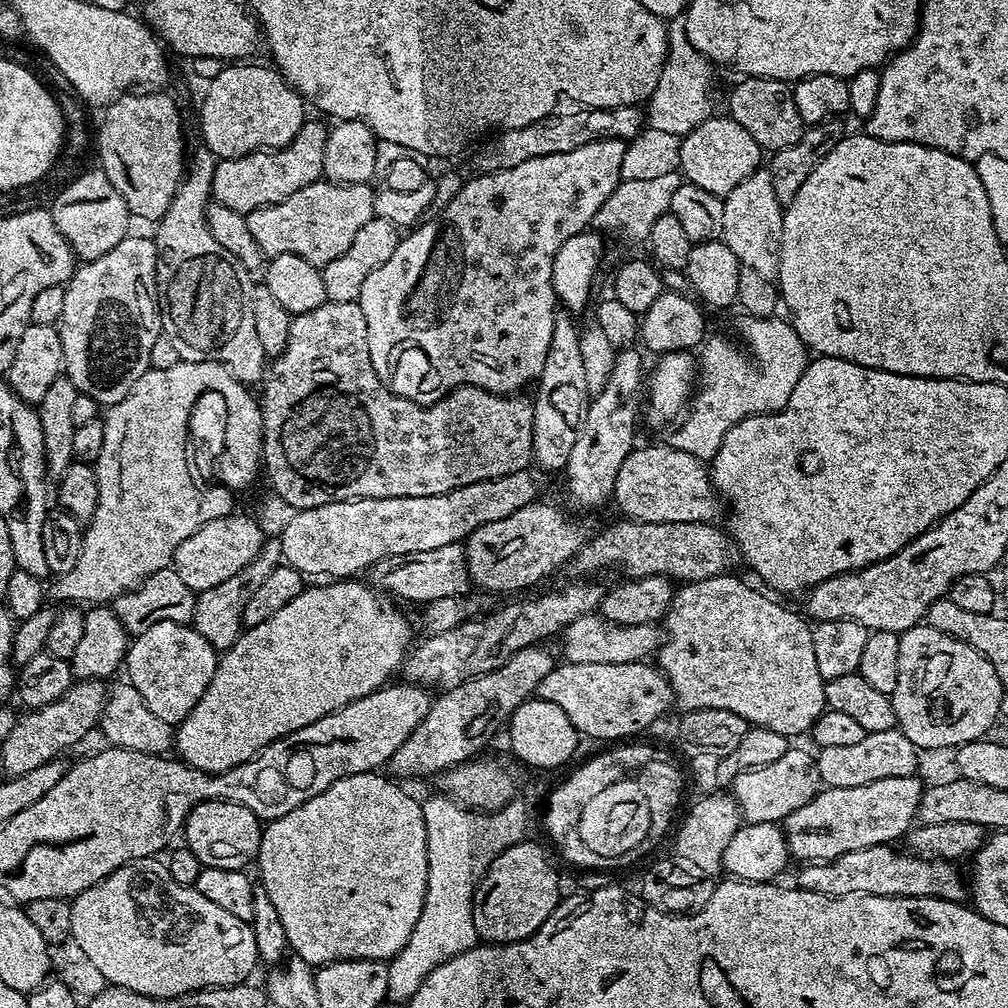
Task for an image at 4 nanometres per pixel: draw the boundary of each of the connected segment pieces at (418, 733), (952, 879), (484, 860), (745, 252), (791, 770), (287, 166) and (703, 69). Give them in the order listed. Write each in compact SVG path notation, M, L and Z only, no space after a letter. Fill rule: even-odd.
M533 646L518 650L518 654L514 654L506 663L498 666L498 670L482 674L478 678L470 678L458 686L441 691L440 697L437 695L433 699L432 708L426 714L426 718L422 718L422 722L414 728L414 734L410 734L410 738L406 738L406 742L402 742L398 750L394 750L386 765L387 771L393 777L405 776L408 780L414 779L415 776L439 777L449 768L467 764L469 760L479 757L483 753L480 751L495 738L496 731L499 728L501 731L502 726L507 725L514 710L518 710L518 706L522 706L525 700L535 693L538 682L542 682L542 678L546 678L546 674L550 674L552 668L556 667L557 657L552 657L544 648L547 647Z
M879 844L862 850L850 850L850 854L842 854L833 860L808 862L797 874L795 887L810 890L814 894L827 896L937 896L939 900L963 901L966 896L966 880L960 877L957 865L951 860L937 860L926 856L918 856L907 850L899 852L892 844Z
M439 794L423 801L428 847L428 885L426 902L418 923L410 934L410 942L388 965L388 1000L403 1005L422 986L432 970L444 962L477 947L472 903L480 879L486 874L490 862L519 840L525 839L528 828L528 808L514 798L496 812L473 812L463 808L451 796Z
M757 170L750 178L743 180L730 194L723 197L722 239L730 250L734 250L734 258L738 258L741 268L755 270L762 278L776 280L780 275L780 255L782 254L782 226L784 225L785 205L778 202L778 194L774 194L772 176L766 170Z
M789 747L778 762L770 762L761 768L751 768L738 774L730 785L730 795L740 807L740 815L744 824L780 824L794 810L802 810L806 802L810 802L822 791L815 755L804 748Z
M305 119L291 144L279 150L251 152L229 160L217 159L212 183L212 200L222 206L230 206L235 212L250 213L278 202L286 202L290 194L310 186L324 175L322 158L329 129L323 119Z
M682 22L668 24L668 53L651 96L646 101L646 124L665 134L683 137L690 134L708 117L713 115L712 108L712 68L713 65L698 50L694 50L690 38L686 38L686 26Z

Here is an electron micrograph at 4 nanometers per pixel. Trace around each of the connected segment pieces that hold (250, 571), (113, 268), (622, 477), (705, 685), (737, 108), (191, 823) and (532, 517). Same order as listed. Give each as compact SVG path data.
M265 539L260 552L254 558L254 562L250 562L250 566L246 566L242 570L238 570L238 574L226 578L226 582L221 582L218 586L210 586L210 590L197 595L191 627L195 628L196 632L212 648L216 649L217 653L223 654L234 646L234 642L240 637L241 631L245 627L244 611L246 602L250 602L250 594L254 594L254 590L258 590L258 586L262 586L262 582L266 582L266 577L272 571L281 567L283 558L279 539Z
M135 234L125 236L122 242L118 242L118 246L114 246L114 250L102 254L102 258L81 263L73 271L68 283L64 285L64 293L66 298L62 301L62 314L58 325L60 341L62 342L62 354L64 355L63 375L67 376L68 380L74 384L79 395L94 398L94 402L98 402L102 406L111 406L122 402L122 398L126 398L126 394L130 394L130 386L134 386L134 382L138 382L138 378L142 378L142 374L148 371L150 367L150 349L154 347L156 339L162 335L160 330L160 308L156 305L155 239L148 237L147 240L146 237L135 236Z
M671 443L633 447L632 453L618 466L614 504L629 520L638 522L715 521L722 508L722 497L712 484L705 461L673 448Z
M733 574L715 576L705 580L694 580L684 582L673 591L672 601L668 607L668 613L664 615L662 621L662 643L658 649L658 667L668 680L668 685L672 687L672 694L677 705L681 704L684 712L694 710L726 710L730 714L738 714L749 726L774 730L774 734L782 734L789 738L795 738L807 733L814 726L814 722L826 711L824 703L825 680L822 674L818 674L818 662L814 659L814 642L812 641L812 628L809 621L803 615L799 616L796 612L791 612L784 604L779 604L771 595L763 596L759 592L759 587L751 588L744 580L739 580Z
M750 76L741 79L741 84L728 96L728 108L732 120L742 126L742 130L750 133L750 138L758 142L758 146L768 154L778 150L786 150L786 146L794 146L802 138L805 124L802 114L798 114L798 106L794 106L794 94L791 87L783 80Z
M204 800L190 810L184 819L183 843L198 858L205 868L218 870L244 870L248 863L255 861L260 854L260 833L262 822L246 806L238 806L225 800Z
M533 502L522 506L522 510L514 510L514 514L506 514L506 518L498 518L498 522L486 522L473 530L464 544L464 553L468 559L468 574L473 585L476 584L488 594L496 592L520 592L539 580L544 580L555 568L569 563L579 548L586 543L586 535L577 524L572 522L560 508L552 504Z

